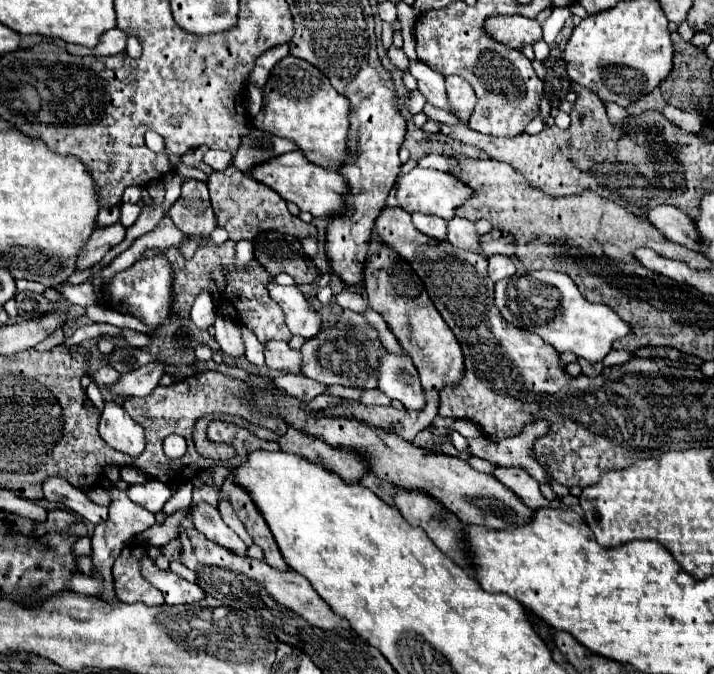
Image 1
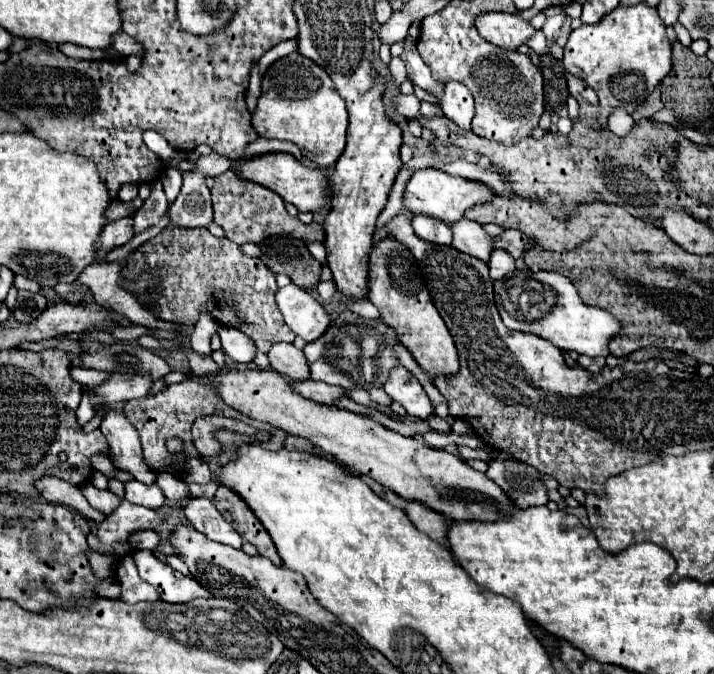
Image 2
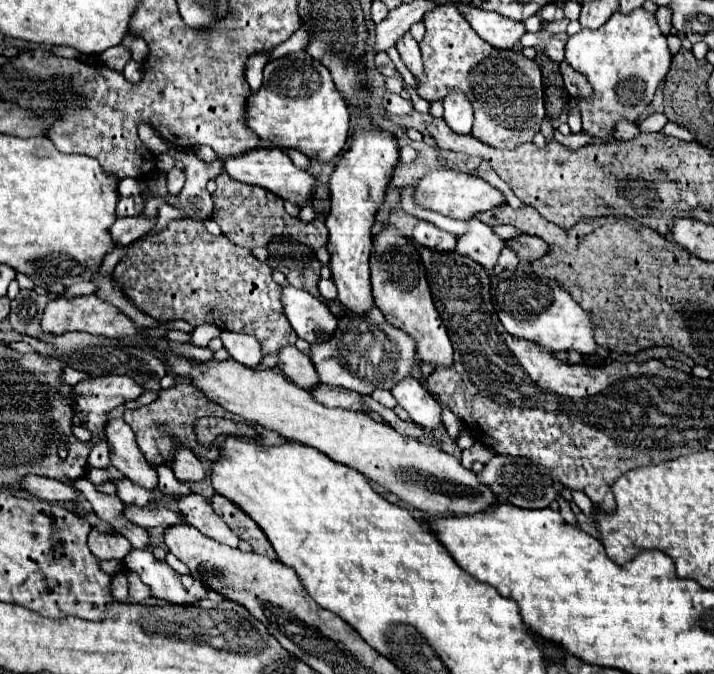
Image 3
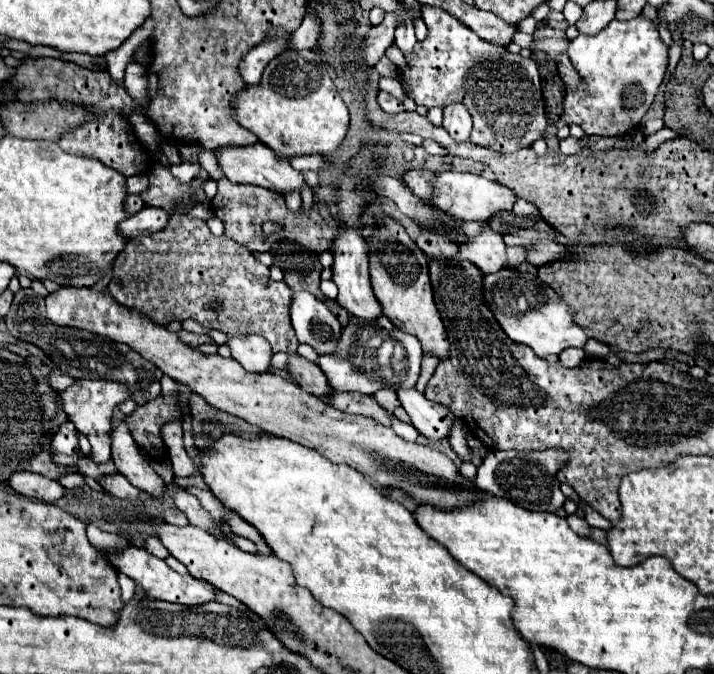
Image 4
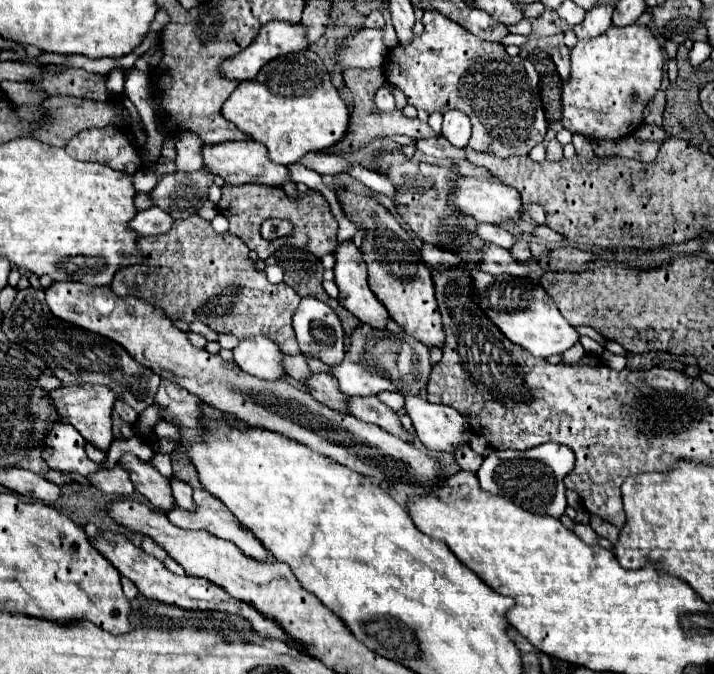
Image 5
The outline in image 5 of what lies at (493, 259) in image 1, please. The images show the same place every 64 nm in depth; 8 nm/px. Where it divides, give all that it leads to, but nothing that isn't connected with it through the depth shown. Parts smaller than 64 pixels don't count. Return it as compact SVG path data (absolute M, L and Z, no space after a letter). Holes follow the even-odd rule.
M518 240L518 242L510 248L510 254L512 254L512 258L518 260L518 262L530 260L530 248L528 248L528 244L526 244L524 240Z

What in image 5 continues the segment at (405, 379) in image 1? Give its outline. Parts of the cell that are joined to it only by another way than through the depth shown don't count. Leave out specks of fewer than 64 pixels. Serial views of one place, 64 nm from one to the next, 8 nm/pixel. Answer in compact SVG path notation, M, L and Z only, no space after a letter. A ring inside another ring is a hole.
M418 394L404 396L404 408L412 418L416 436L430 450L448 450L462 442L470 442L470 426L464 416L454 408L442 404L430 404Z

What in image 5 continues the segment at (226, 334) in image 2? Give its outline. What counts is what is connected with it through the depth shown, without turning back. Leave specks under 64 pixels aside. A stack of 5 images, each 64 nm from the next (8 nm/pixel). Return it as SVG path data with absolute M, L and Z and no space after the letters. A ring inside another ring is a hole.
M252 336L240 340L240 344L232 352L234 352L234 362L252 376L266 380L278 380L284 376L284 370L280 366L282 352L266 336Z

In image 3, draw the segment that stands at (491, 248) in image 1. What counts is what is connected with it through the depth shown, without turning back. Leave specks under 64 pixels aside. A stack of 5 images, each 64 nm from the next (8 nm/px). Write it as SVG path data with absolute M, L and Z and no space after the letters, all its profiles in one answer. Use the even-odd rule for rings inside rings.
M530 234L514 236L514 238L506 240L506 246L512 248L520 260L526 260L526 262L536 260L546 252L546 242L536 238L536 236L530 236Z

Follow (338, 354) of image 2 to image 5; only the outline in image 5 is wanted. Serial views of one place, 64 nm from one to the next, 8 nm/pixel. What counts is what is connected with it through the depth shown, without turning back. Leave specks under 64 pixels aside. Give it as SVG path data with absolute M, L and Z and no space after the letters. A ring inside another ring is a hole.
M360 324L352 330L344 360L330 366L330 374L338 380L338 388L346 396L372 396L382 390L398 392L404 376L406 376L406 392L418 394L420 388L426 388L430 370L432 366L428 360L428 348L422 342L418 342L412 336L406 336L404 332L396 336L388 330L376 330L368 324ZM400 354L406 354L406 372L398 366Z

